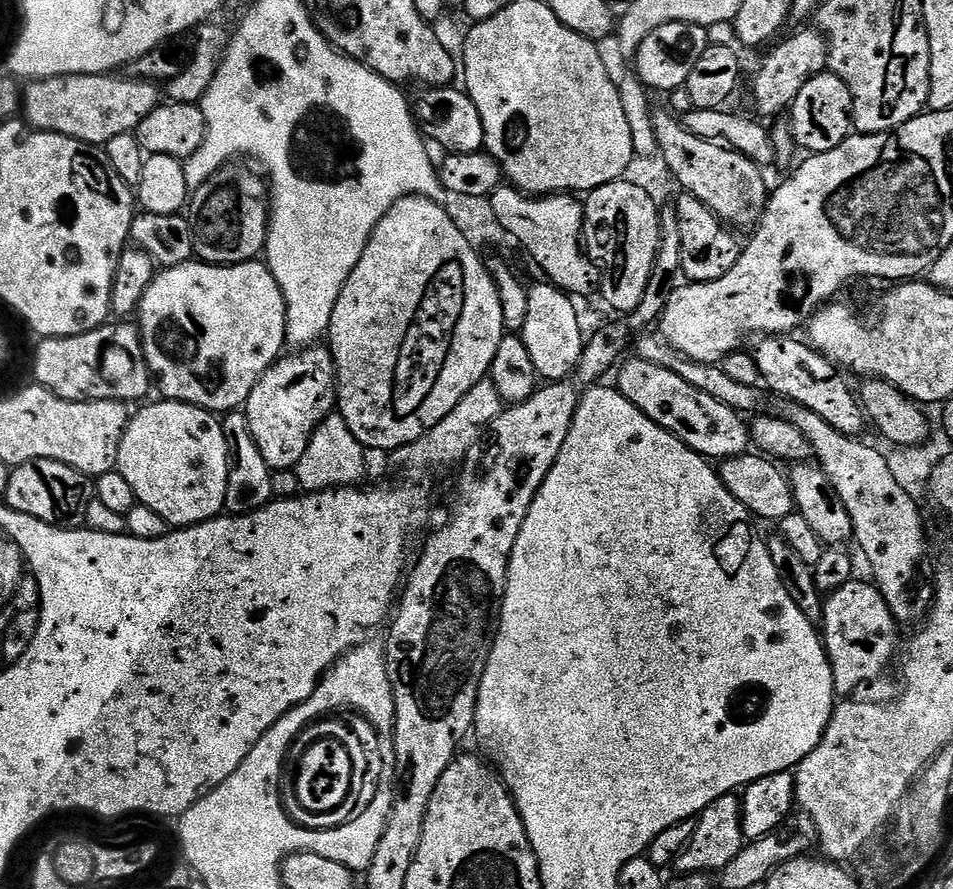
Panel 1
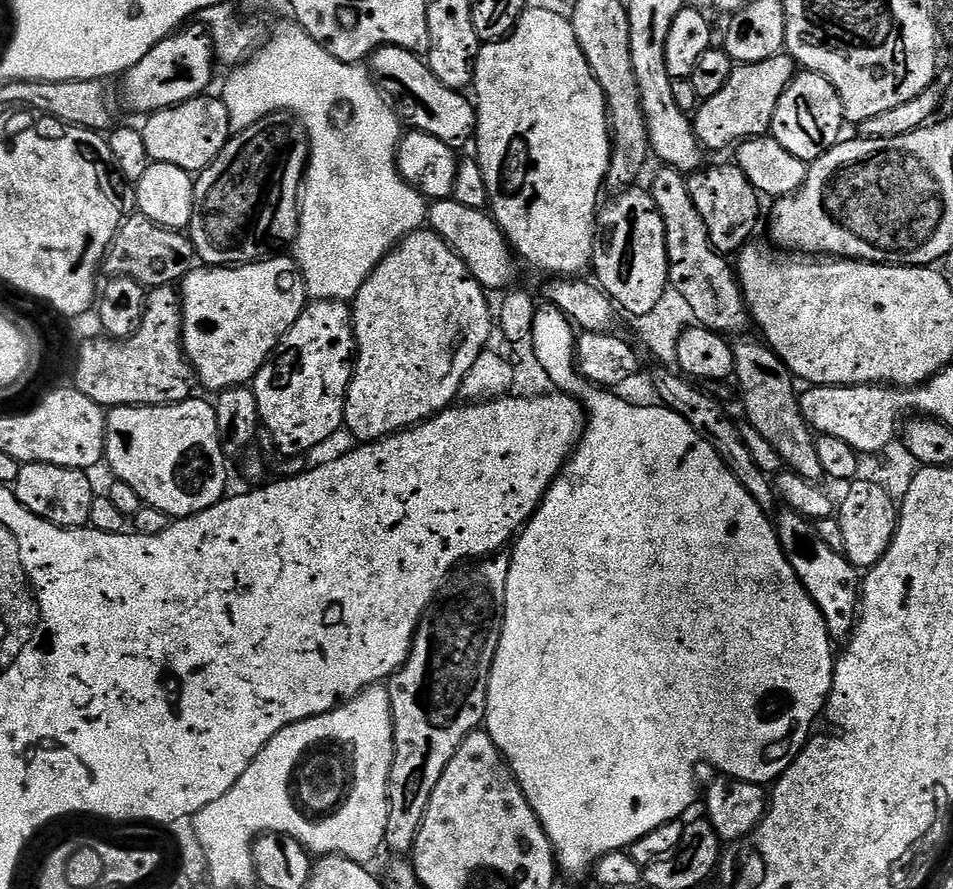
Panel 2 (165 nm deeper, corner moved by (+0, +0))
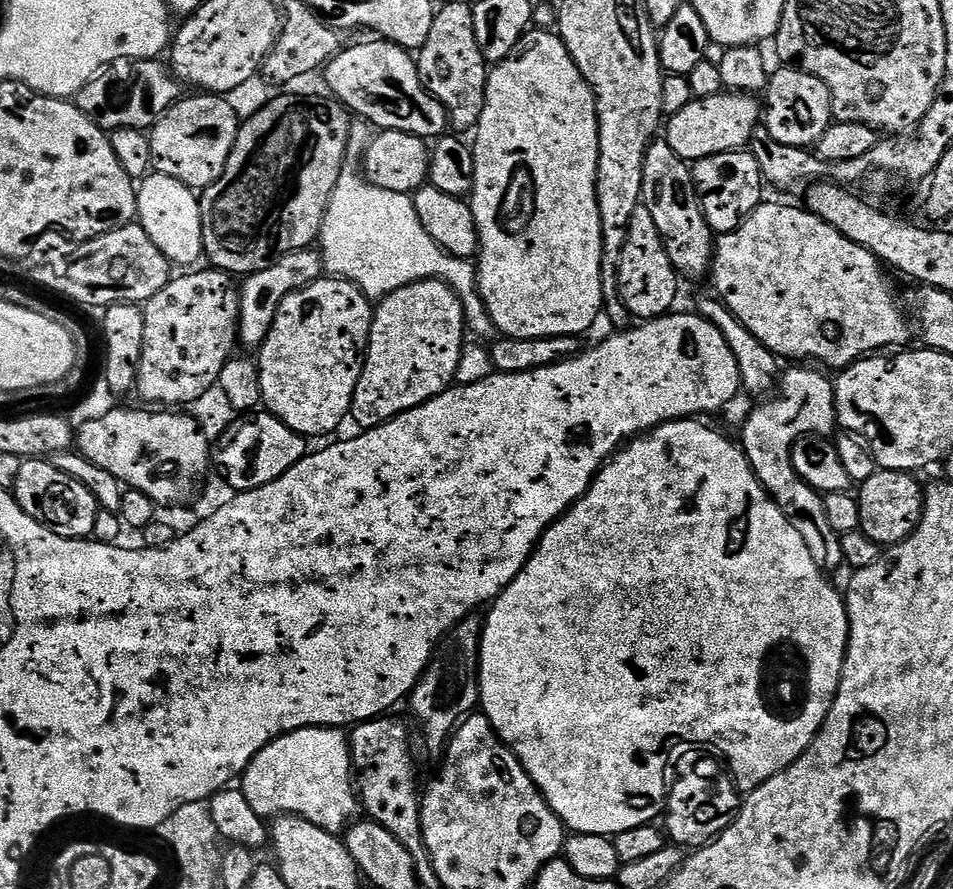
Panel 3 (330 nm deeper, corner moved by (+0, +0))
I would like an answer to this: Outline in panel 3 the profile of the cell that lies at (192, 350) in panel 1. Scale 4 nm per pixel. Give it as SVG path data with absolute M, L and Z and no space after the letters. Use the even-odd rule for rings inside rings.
M305 250L303 252L291 252L271 264L266 270L255 272L243 281L240 288L240 327L238 329L238 340L252 350L259 349L265 338L270 334L272 324L276 320L276 311L282 301L291 294L321 279L325 271L324 261L316 250Z

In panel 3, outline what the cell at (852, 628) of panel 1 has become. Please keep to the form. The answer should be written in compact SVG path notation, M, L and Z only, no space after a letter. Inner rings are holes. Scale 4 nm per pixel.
M815 367L789 368L792 369L779 377L778 391L775 395L760 402L765 404L758 405L745 418L744 429L741 430L740 436L738 435L738 443L744 449L746 458L758 482L766 490L766 494L770 499L775 500L782 514L790 518L794 530L798 530L798 534L806 538L806 546L810 546L810 554L814 554L814 562L831 570L845 563L840 545L841 537L834 530L834 526L830 526L824 496L810 487L802 478L802 474L798 474L798 470L794 470L792 447L801 436L814 435L828 438L837 431L836 390L833 381L827 380L823 376L825 373Z

